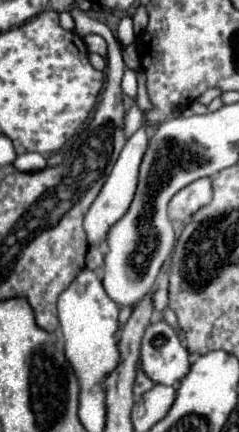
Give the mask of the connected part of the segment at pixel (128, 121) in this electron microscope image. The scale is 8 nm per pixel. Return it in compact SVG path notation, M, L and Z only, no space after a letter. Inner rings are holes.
M134 104L128 112L126 112L126 118L124 118L124 136L132 136L138 128L142 126L142 110Z

